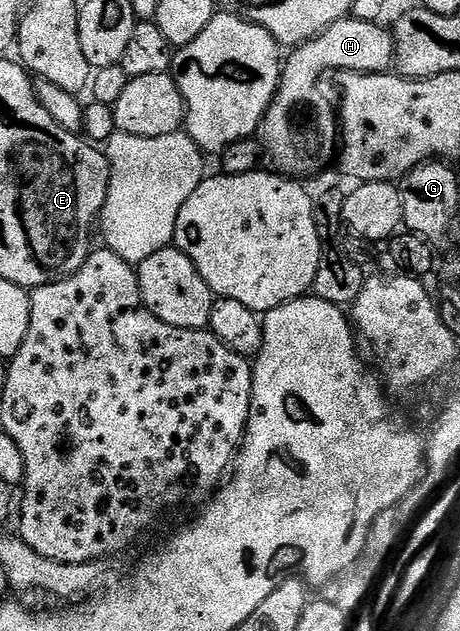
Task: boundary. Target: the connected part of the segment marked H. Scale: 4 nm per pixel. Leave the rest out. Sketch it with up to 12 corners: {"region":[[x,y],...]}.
{"region":[[347,17],[289,52],[256,132],[287,177],[314,175],[325,71],[389,72],[394,36]]}

